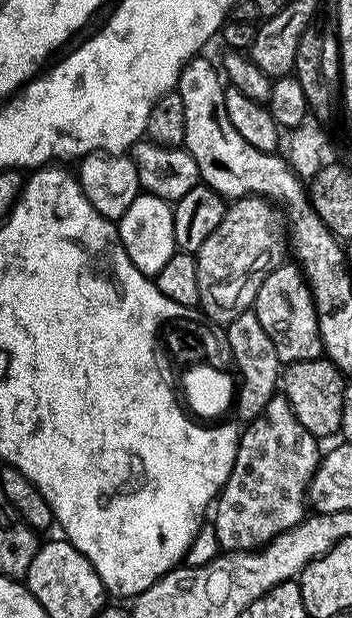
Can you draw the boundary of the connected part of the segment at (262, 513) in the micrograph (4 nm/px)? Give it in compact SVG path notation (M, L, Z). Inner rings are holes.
M272 394L262 404L259 414L242 428L231 472L227 474L227 481L214 504L215 539L223 546L224 552L253 551L304 520L306 490L321 458L321 450L315 443L318 443L316 436L306 431L301 421L297 421L286 394Z

